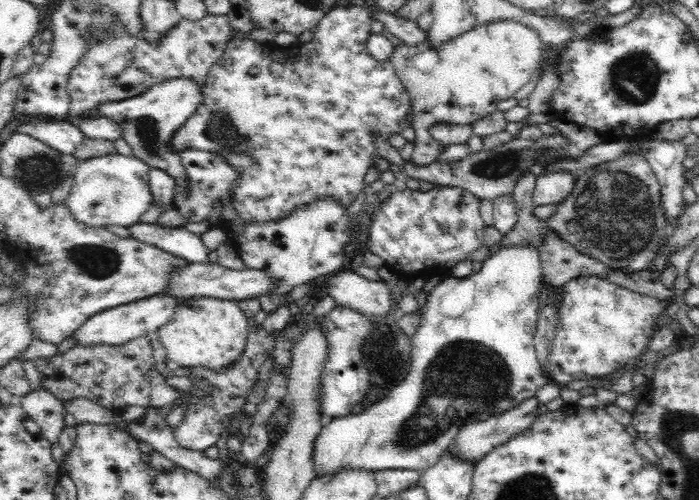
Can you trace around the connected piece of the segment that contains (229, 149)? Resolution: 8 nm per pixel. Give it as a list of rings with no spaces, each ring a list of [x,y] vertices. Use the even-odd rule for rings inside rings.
[[[360,6],[333,8],[318,20],[316,26],[312,29],[314,36],[310,42],[296,42],[288,47],[277,46],[274,42],[259,43],[258,41],[248,38],[232,38],[234,30],[227,15],[224,14],[207,14],[204,18],[196,22],[182,19],[178,24],[174,25],[174,28],[171,28],[167,32],[167,35],[161,38],[157,47],[152,47],[152,45],[142,37],[142,34],[140,34],[139,37],[132,37],[128,35],[120,25],[116,25],[107,33],[106,31],[102,31],[97,34],[99,39],[94,39],[89,44],[89,49],[84,53],[84,56],[81,58],[79,64],[76,65],[76,68],[70,73],[67,82],[70,106],[66,120],[75,122],[85,119],[87,116],[96,114],[100,105],[107,102],[123,101],[124,99],[142,94],[144,90],[148,90],[148,87],[156,84],[156,82],[162,82],[166,78],[194,78],[195,81],[199,82],[199,85],[202,86],[203,101],[197,108],[196,113],[192,114],[192,117],[188,118],[183,126],[178,127],[175,134],[172,134],[169,148],[171,148],[175,154],[190,149],[212,152],[212,154],[222,156],[222,158],[227,160],[230,166],[238,170],[240,173],[240,182],[238,182],[238,188],[232,190],[232,203],[233,208],[236,210],[241,220],[245,220],[245,222],[262,222],[262,220],[284,218],[284,216],[288,216],[292,210],[296,210],[298,206],[312,203],[314,199],[320,199],[325,195],[334,199],[340,199],[340,202],[344,206],[350,206],[350,204],[356,200],[356,196],[363,190],[363,181],[366,172],[373,166],[371,164],[371,156],[375,154],[375,147],[371,133],[378,133],[378,135],[384,135],[387,138],[389,134],[401,134],[409,124],[407,115],[411,111],[410,93],[406,90],[406,87],[403,85],[400,77],[395,73],[395,70],[388,62],[379,62],[372,58],[364,48],[364,44],[366,44],[366,40],[368,40],[368,36],[371,34],[371,17],[372,11],[369,8]]]

